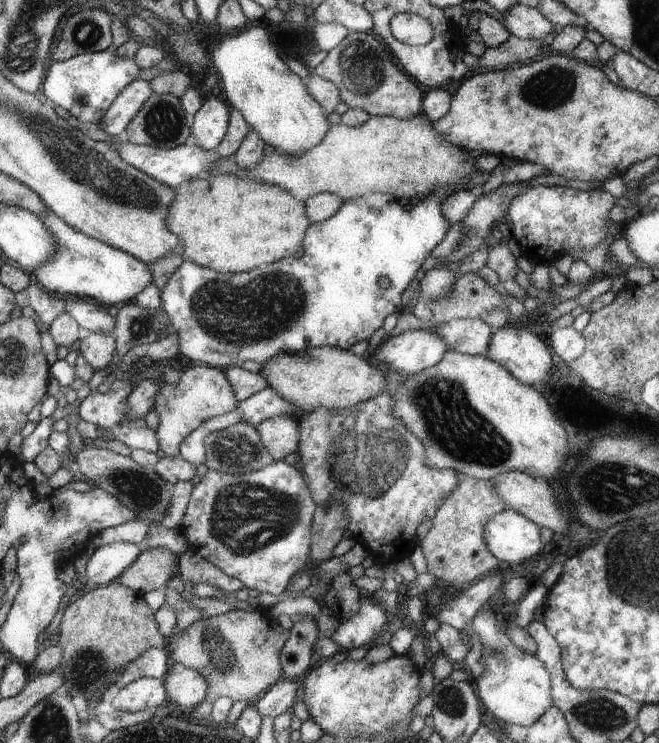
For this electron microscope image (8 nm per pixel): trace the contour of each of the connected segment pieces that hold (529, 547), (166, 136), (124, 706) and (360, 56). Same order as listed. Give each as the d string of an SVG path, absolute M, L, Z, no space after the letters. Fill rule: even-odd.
M506 509L488 520L483 537L488 550L500 562L504 560L512 566L542 554L540 529L523 514Z
M153 92L125 128L124 138L135 145L175 149L183 145L191 134L191 128L186 124L185 113L186 110L184 110L182 100L179 97L159 95Z
M140 678L118 691L111 705L131 713L160 706L166 700L164 685L163 679Z
M370 34L349 35L329 50L327 57L313 70L312 75L333 82L340 91L341 100L352 109L361 108L371 117L398 117L411 119L423 115L423 98L420 88L402 74L392 62L388 45Z

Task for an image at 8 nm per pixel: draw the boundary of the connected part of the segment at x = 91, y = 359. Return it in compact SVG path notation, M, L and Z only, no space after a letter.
M92 331L86 338L82 338L80 344L74 348L74 353L82 355L86 362L96 371L107 368L117 344L113 335L104 333L93 333Z

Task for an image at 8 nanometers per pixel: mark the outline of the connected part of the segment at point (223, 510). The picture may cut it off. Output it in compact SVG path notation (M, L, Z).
M272 461L259 471L244 473L243 475L227 475L210 471L206 473L205 478L200 484L194 486L191 493L191 499L187 506L182 524L178 527L181 533L188 539L189 546L196 551L201 557L204 557L210 564L218 566L221 571L224 571L230 578L241 580L249 589L254 588L261 593L268 592L278 596L290 584L292 576L303 570L307 572L310 568L311 554L311 528L314 524L315 510L317 504L312 500L310 486L307 484L307 479L298 469L297 465L288 465L286 462Z

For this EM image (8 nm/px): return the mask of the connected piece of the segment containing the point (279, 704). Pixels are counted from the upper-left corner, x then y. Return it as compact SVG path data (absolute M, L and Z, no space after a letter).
M280 678L279 682L270 687L256 702L256 710L264 715L277 717L279 714L291 710L296 702L296 690L300 682L294 679Z

